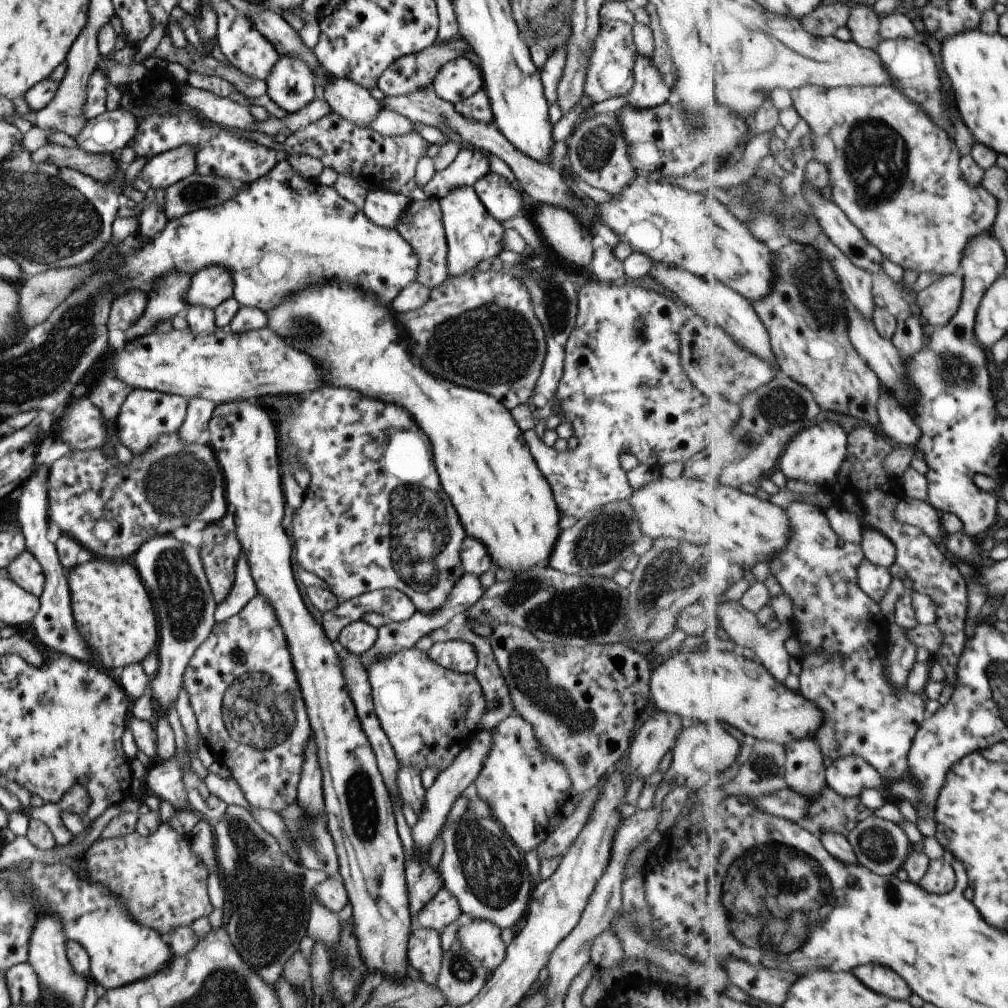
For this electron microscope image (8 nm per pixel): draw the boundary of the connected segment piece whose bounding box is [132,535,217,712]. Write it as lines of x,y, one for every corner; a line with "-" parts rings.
171,535
152,537
136,551
132,562
151,595
159,626
159,643
156,646
159,669
156,676
150,677
148,689
151,698
155,698
168,712
178,700
182,676
190,658
212,632
217,604
204,574
200,547
195,540
178,541

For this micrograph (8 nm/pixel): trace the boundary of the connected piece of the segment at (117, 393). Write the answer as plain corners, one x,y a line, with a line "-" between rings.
112,377
104,378
102,382
98,382
94,386
94,390
91,390
88,394
86,392
82,394
87,396
94,406
98,407
102,416
104,416
104,420
112,426
117,419
120,407
124,404
124,400
133,390
134,388
124,384
120,378
114,379

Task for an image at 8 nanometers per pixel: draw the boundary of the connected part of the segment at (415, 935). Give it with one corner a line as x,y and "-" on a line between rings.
420,928
411,932
408,941
408,961
419,971
422,981
437,986
438,974
442,966
441,932

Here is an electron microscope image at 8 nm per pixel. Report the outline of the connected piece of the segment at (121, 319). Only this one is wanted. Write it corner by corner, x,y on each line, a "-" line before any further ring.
130,290
115,298
109,312
108,330
116,329
126,332
144,314
146,304
148,299
142,290

